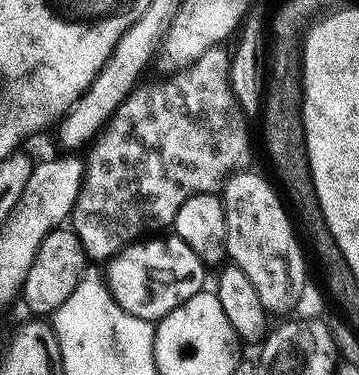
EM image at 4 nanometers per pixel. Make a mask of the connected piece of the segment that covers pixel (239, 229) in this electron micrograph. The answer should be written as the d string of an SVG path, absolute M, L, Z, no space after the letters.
M237 174L222 193L226 217L227 258L238 269L242 269L246 277L250 277L250 285L254 285L258 301L262 301L265 311L273 316L284 315L299 305L300 298L304 295L304 286L308 283L304 251L296 240L296 231L292 228L293 216L281 192L276 192L260 175L244 174Z

